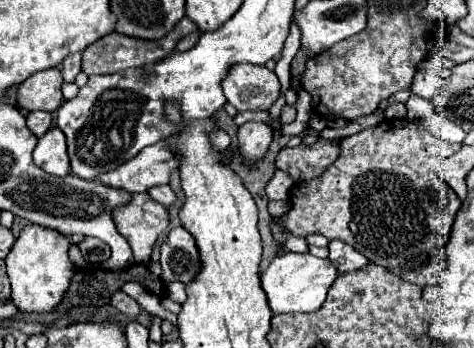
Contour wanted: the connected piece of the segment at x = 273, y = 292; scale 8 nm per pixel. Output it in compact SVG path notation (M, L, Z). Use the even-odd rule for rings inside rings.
M284 253L274 257L270 267L262 273L262 289L268 295L268 303L272 313L312 313L316 311L336 281L338 269L330 259L320 259L310 253Z

